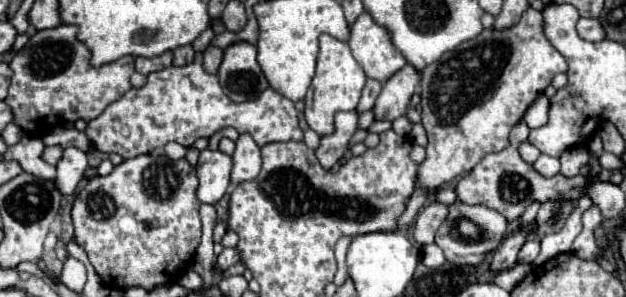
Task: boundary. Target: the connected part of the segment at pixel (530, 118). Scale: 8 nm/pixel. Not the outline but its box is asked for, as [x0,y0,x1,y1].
[524,94,548,128]

